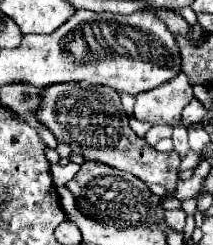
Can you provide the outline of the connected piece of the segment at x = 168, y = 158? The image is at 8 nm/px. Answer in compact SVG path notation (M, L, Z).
M56 83L44 87L42 107L36 111L36 119L54 133L58 143L70 145L72 151L84 159L100 161L104 165L132 173L144 183L160 183L168 195L174 195L180 155L176 151L160 153L152 149L144 137L138 137L130 129L128 115L120 103L120 95L114 89L90 83Z

